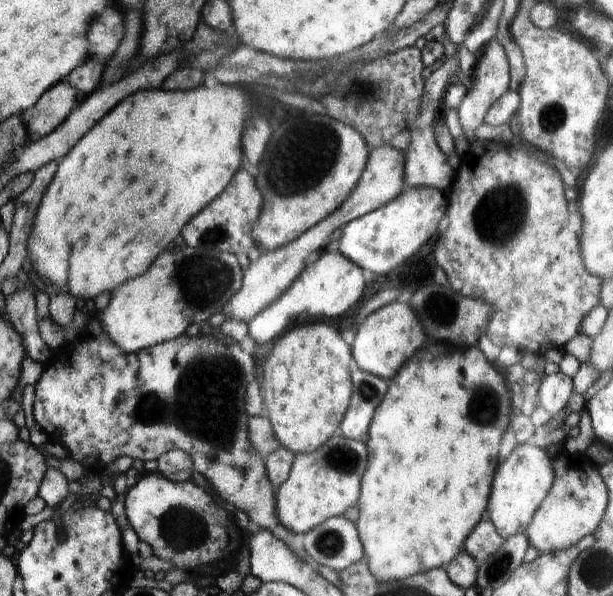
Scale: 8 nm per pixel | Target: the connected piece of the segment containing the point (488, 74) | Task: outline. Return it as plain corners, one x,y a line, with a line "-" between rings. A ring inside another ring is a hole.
492,38
485,44
481,54
472,66
470,74
472,88
469,92
466,90
462,103
457,107
461,128
464,132
478,132
481,126
485,124
484,117
488,109
502,95
509,94
510,66
502,44

